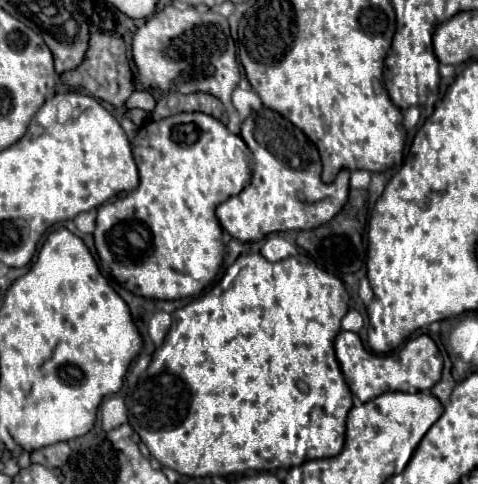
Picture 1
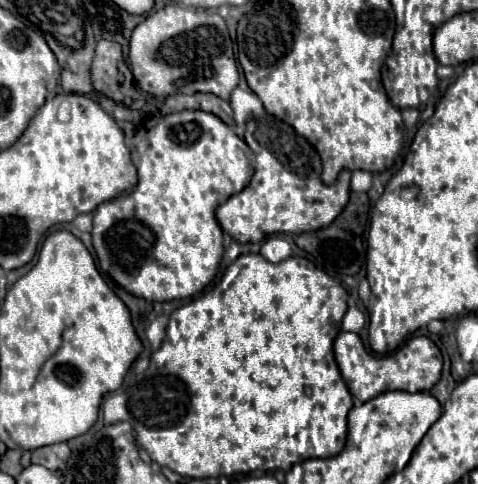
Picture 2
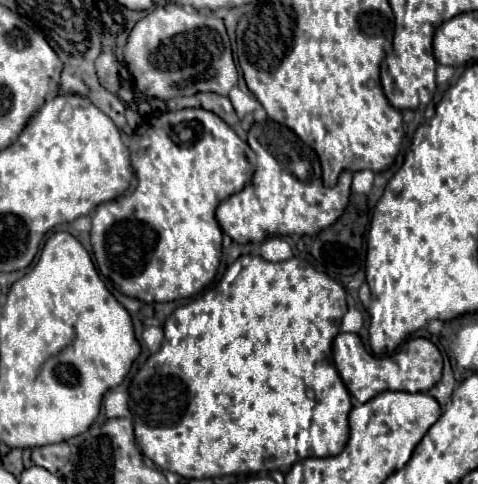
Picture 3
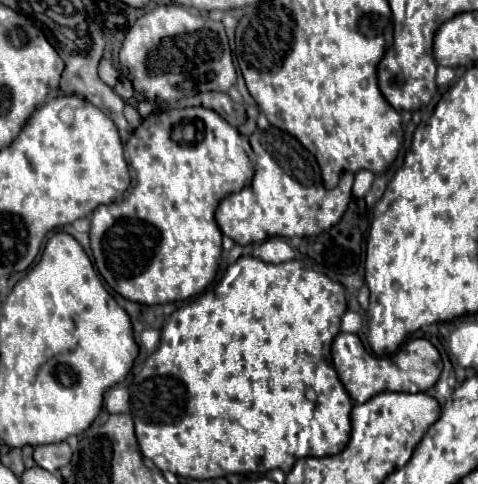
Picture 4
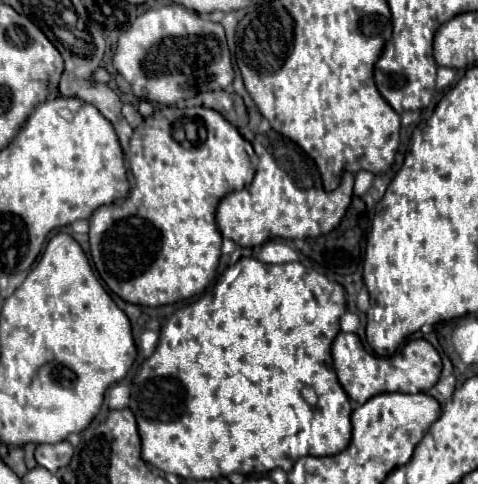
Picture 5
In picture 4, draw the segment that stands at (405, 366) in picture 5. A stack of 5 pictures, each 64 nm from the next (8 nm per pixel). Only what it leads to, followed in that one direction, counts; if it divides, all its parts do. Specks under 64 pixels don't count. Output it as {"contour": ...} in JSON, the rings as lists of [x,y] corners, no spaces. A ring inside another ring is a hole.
{"contour":[[[340,332],[332,342],[332,362],[334,362],[334,368],[338,372],[338,378],[344,384],[346,392],[358,404],[370,400],[372,396],[376,396],[380,392],[386,392],[386,390],[410,392],[410,394],[426,392],[436,384],[436,380],[440,378],[442,372],[442,360],[440,360],[438,350],[424,338],[408,340],[396,354],[378,358],[364,349],[357,335]]]}

